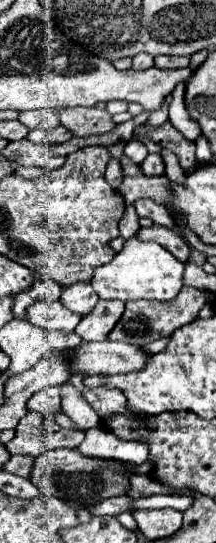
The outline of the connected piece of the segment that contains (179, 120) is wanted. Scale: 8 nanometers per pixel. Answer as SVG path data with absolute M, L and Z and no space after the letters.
M186 81L178 83L178 87L172 91L172 103L170 103L170 123L178 127L186 139L196 141L200 135L200 125L190 117L186 105L184 105L184 93L186 93Z

